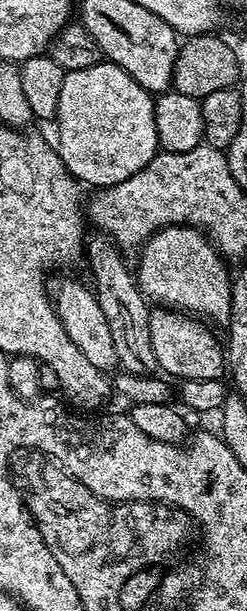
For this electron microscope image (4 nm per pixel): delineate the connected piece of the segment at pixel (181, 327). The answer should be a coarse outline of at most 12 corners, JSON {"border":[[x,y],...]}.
{"border":[[150,310],[156,363],[167,378],[216,379],[223,342],[205,320]]}

